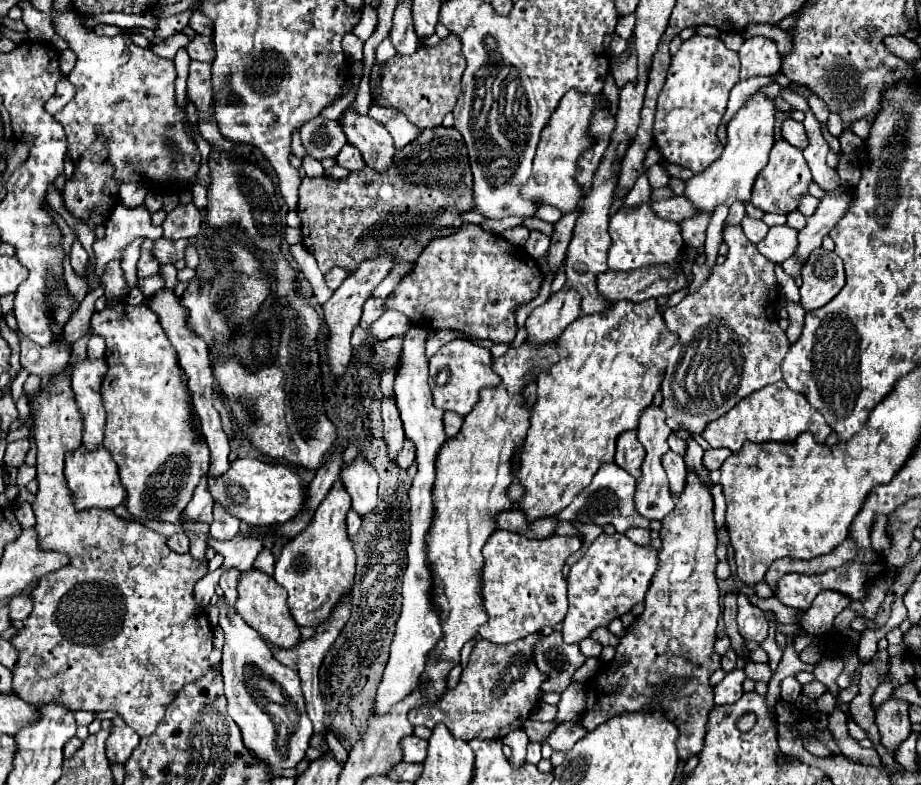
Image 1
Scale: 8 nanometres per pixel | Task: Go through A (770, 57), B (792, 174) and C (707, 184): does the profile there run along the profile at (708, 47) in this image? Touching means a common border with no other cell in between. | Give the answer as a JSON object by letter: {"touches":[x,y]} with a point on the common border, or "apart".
{"A":{"touches":[740,65]},"B":"apart","C":{"touches":[712,163]}}

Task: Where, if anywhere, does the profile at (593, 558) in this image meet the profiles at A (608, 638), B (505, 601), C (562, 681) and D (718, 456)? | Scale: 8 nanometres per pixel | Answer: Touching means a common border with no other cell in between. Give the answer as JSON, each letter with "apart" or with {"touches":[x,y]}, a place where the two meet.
{"A":{"touches":[596,629]},"B":{"touches":[567,599]},"C":{"touches":[565,642]},"D":"apart"}

